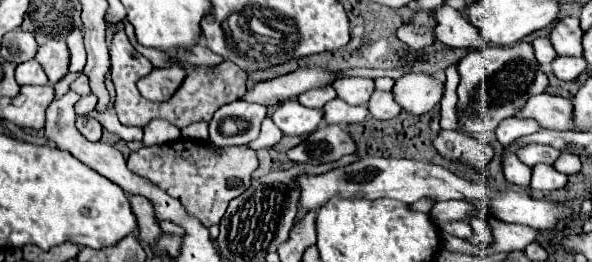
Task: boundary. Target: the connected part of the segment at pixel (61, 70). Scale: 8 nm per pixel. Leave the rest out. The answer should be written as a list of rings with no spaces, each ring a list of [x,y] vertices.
[[[48,40],[44,46],[38,48],[36,60],[46,70],[50,84],[56,84],[58,80],[62,80],[68,74],[70,50],[68,50],[66,42],[62,42],[62,40]]]

